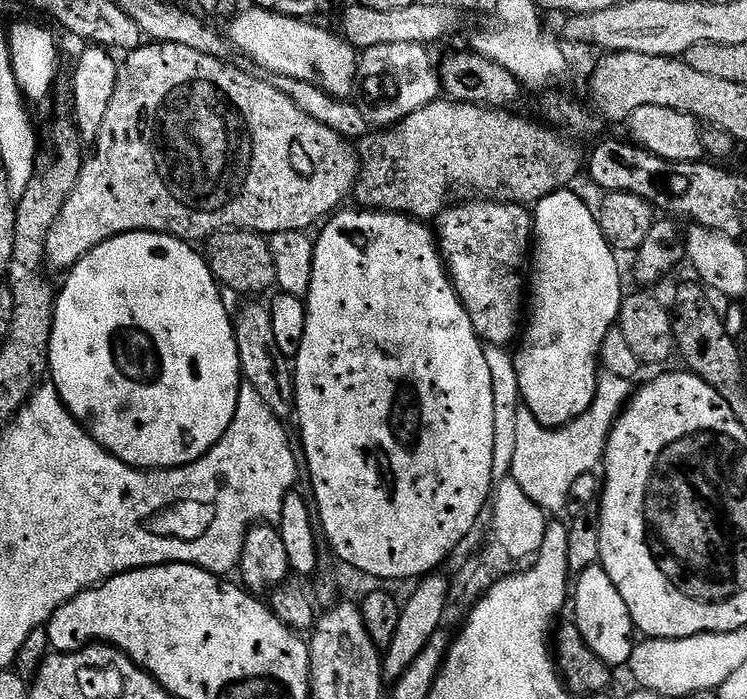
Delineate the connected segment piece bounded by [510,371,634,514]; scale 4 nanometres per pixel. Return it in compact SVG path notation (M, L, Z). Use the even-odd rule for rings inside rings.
M601 371L596 377L594 400L588 409L570 423L553 429L543 428L530 414L530 410L521 406L518 410L518 427L514 430L514 458L510 475L526 492L526 498L533 500L549 514L563 513L574 481L582 474L592 472L603 461L608 436L633 391L633 381Z

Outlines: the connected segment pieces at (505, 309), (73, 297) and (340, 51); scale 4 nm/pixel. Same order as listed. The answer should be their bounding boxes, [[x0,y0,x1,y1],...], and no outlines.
[[435,198,534,346],[48,232,242,470],[226,7,358,97]]

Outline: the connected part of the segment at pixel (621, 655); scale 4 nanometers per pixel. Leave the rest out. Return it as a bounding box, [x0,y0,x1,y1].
[574,563,634,666]

